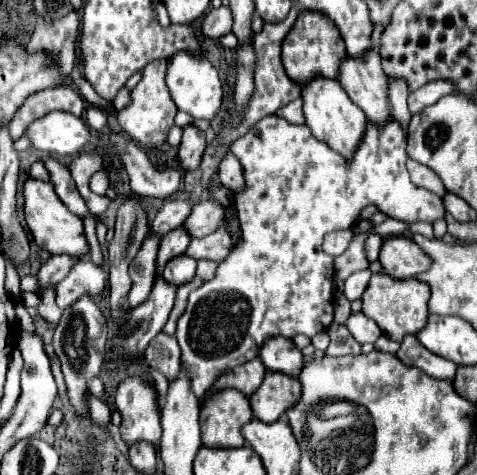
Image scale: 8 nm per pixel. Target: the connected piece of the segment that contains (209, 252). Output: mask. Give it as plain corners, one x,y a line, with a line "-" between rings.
226,224
218,228
216,232
204,236
204,238
194,238
186,250
188,256
196,260
214,260
222,262
234,247
232,237
226,230

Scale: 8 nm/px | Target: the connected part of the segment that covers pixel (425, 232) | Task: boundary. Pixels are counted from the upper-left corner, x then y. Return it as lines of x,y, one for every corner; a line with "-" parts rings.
427,222
411,223
410,228
409,228
409,232
412,235
419,233
427,238
430,238
430,239
435,238
435,236
433,234
432,224
429,224

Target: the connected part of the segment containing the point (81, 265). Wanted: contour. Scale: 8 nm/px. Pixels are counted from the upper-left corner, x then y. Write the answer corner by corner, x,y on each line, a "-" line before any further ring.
80,258
70,274
56,286
56,304
60,310
74,306
82,296
100,296
106,290
106,272
92,264
90,258

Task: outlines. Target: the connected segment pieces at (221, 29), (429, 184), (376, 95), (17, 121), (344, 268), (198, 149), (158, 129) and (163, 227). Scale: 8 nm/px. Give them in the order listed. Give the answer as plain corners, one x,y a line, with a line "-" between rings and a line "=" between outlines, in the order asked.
220,6
216,10
210,10
208,16
204,16
202,34
206,38
218,40
218,38
226,36
228,32
232,32
232,12
230,12
230,8
=
408,160
408,172
410,172
410,178
412,178
414,184
424,186
424,188
432,190
432,192
438,194
438,196
448,194
448,190
444,188
442,180
440,180
440,178
436,176
436,172
432,172
428,166
422,166
422,164
414,162
414,160
=
376,26
372,33
372,42
374,46
364,52
362,56
344,56
344,60
340,62
340,68
338,68
338,82
342,84
342,88
348,92
350,100
360,106
364,110
364,114
374,120
374,122
384,122
390,118
390,100
388,100
388,94
386,94
386,76
382,72
381,56
379,54
379,42
383,28
=
58,86
58,88
46,88
40,92
34,92
10,120
8,124
10,138
18,140
26,132
30,120
44,116
50,110
66,110
72,114
82,114
84,102
82,102
82,96
72,86
=
368,234
354,235
346,252
334,259
335,277
344,281
350,274
369,267
370,263
364,253
366,238
=
188,124
182,128
182,142
180,142
180,152
178,158
186,170
198,168
202,160
202,152
206,148
204,132
198,130
194,124
=
154,60
142,70
142,80
136,84
136,88
130,92
130,104
118,112
118,124
122,130
126,130
132,138
156,148
166,140
166,134
170,126
174,124
174,116
178,112
176,104
170,98
170,92
164,82
166,74
166,62
164,60
=
168,198
164,202
164,206
160,208
160,212
156,214
150,228
152,228
152,232
164,236
166,232
178,228
190,216
190,212
192,212
192,204
188,200
184,200
184,198
172,198
170,200

